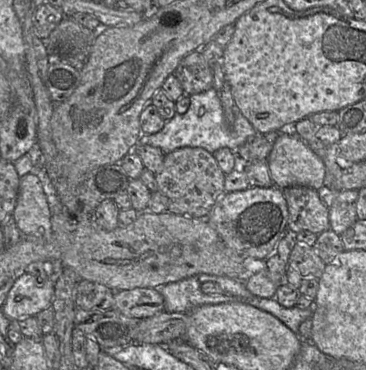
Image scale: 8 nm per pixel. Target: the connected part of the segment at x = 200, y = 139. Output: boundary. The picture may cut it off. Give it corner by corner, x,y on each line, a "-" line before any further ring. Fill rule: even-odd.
211,88
199,94
190,95
190,106
184,114
176,113
172,119
166,121
163,129
158,133
141,135
135,148
140,145
150,145
160,148
167,155
179,148
199,147
213,154
218,149
225,147
236,151
257,134
257,131
243,115
237,115
233,125
228,125
219,93

